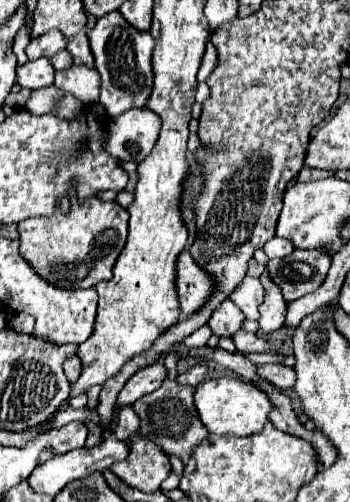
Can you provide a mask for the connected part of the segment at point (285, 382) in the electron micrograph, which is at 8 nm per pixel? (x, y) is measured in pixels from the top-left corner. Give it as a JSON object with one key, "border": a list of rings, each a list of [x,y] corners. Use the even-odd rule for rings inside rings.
{"border":[[[256,364],[258,376],[272,382],[276,388],[292,388],[296,382],[294,368],[282,366],[282,364]]]}

